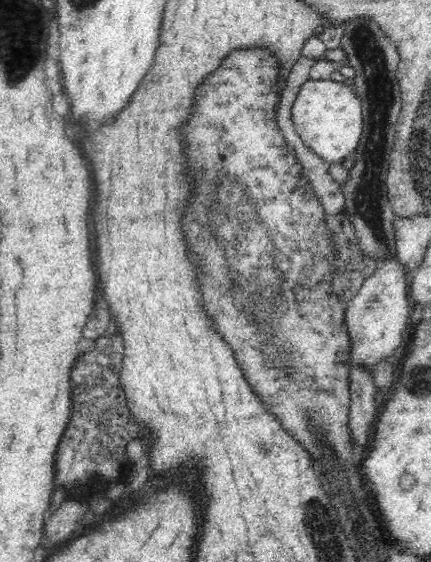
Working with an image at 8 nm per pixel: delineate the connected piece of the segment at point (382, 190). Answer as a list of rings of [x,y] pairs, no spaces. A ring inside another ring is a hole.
[[[359,16],[349,20],[343,28],[341,50],[344,52],[344,63],[355,71],[349,84],[361,101],[363,128],[359,142],[352,150],[354,162],[347,170],[347,181],[341,185],[345,197],[342,212],[351,221],[355,243],[364,257],[369,257],[378,265],[388,257],[396,256],[396,214],[391,206],[386,176],[389,171],[390,154],[395,144],[395,125],[401,112],[402,100],[399,81],[396,77],[399,53],[387,33],[368,16]]]

